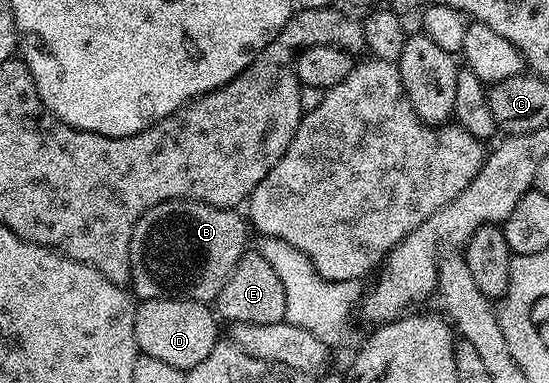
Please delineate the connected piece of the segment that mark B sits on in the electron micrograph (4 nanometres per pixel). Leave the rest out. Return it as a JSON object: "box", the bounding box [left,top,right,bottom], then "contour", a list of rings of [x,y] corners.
{"box":[130,200,248,303],"contour":[[[175,200],[156,204],[136,224],[130,245],[130,285],[135,299],[191,298],[193,302],[213,303],[214,297],[228,280],[232,268],[247,253],[248,222],[234,208],[223,208],[201,200]]]}

